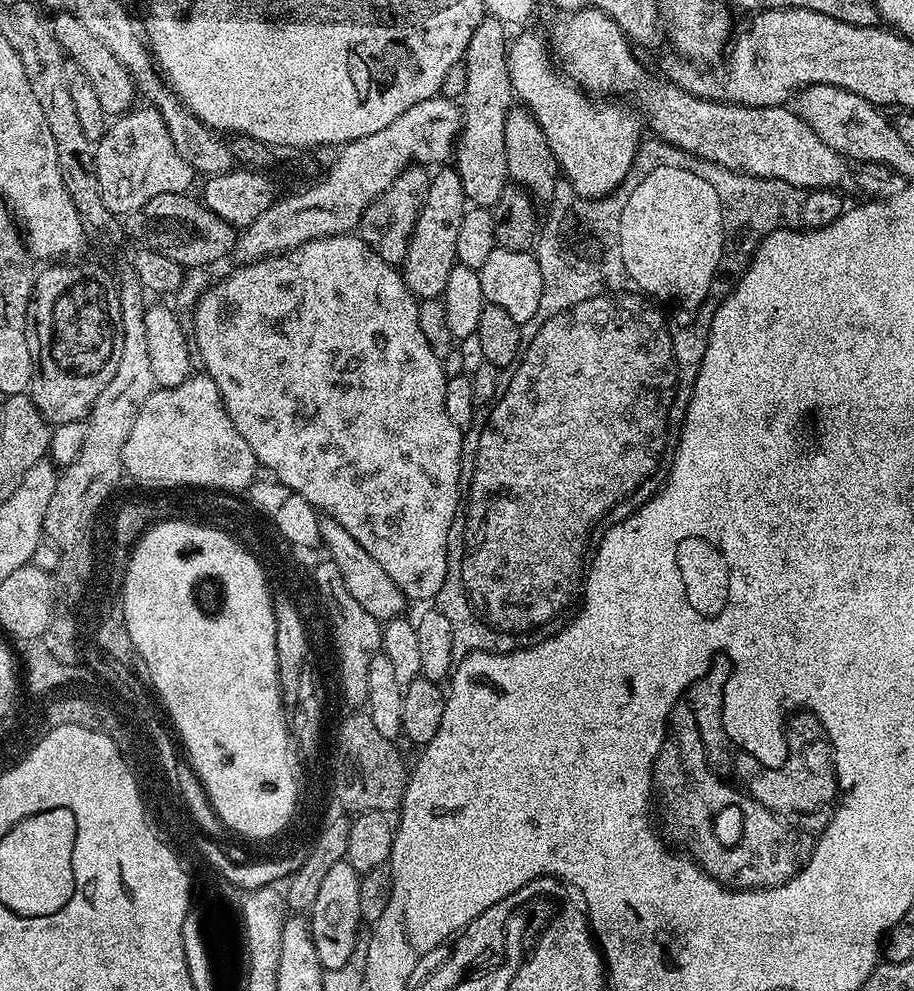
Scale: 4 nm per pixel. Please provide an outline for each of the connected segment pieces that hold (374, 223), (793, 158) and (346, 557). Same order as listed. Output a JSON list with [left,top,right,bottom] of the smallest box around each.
[[358,166,429,265],[643,78,849,190],[320,518,405,622]]

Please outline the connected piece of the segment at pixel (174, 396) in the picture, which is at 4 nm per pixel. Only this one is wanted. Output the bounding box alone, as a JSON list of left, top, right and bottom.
[128,374,258,494]

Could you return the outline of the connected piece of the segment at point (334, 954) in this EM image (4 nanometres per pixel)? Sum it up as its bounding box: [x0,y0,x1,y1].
[310,859,362,970]

